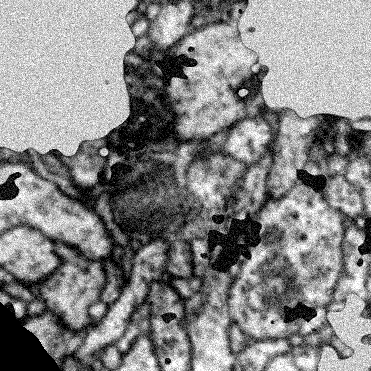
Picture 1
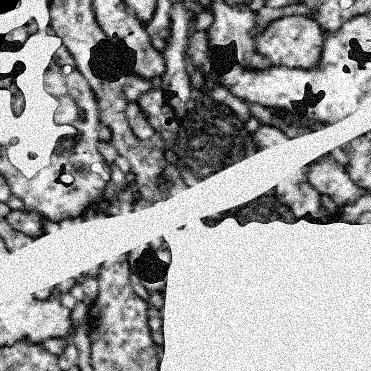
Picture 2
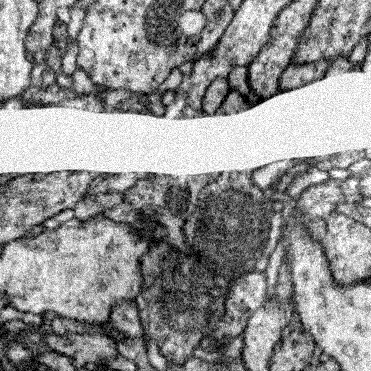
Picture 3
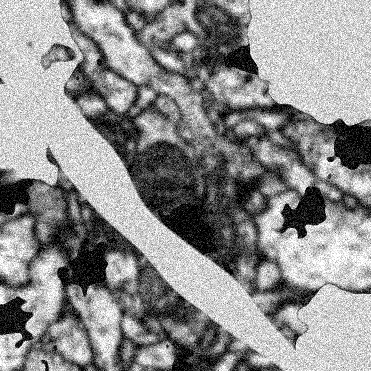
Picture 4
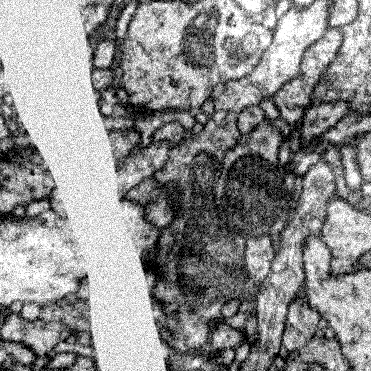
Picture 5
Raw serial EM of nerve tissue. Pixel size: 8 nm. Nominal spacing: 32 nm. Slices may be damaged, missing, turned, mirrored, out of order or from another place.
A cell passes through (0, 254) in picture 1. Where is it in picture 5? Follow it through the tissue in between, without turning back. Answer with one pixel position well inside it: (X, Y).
(348, 235)

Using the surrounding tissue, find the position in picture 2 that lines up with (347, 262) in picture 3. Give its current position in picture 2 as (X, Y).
(305, 53)

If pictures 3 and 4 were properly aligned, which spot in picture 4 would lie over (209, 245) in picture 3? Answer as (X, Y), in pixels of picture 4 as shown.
(184, 199)

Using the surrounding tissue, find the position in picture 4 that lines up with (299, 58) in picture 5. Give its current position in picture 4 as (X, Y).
(106, 54)

